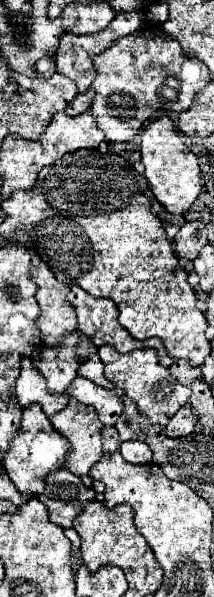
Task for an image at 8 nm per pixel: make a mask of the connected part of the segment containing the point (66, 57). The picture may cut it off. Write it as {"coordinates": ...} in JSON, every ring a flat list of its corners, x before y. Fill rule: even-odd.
{"coordinates":[[63,34,61,42,59,42,59,50,55,56,55,70,67,78,71,78,77,84,79,92,85,92,91,82,95,80,95,66,93,66,93,58,97,54,103,52,103,44,99,44,97,50,93,50,93,46,89,46,89,50,85,46,75,44,73,46,73,36,77,40,77,34],[73,48,85,48,85,50,73,50]]}

